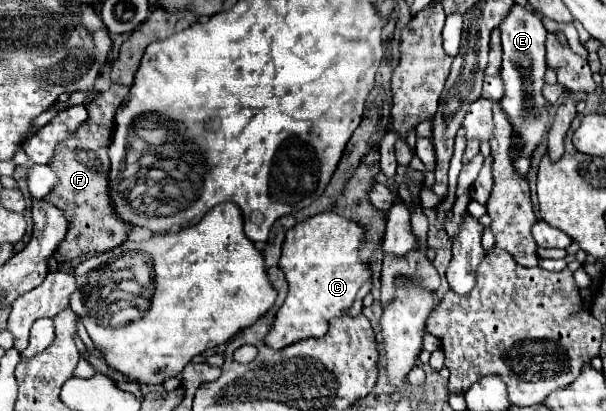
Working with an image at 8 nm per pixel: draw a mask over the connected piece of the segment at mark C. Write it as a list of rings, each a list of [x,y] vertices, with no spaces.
[[[334,211],[318,213],[286,231],[278,267],[288,281],[288,295],[276,313],[272,329],[266,333],[268,337],[264,337],[264,345],[284,349],[302,339],[324,337],[332,317],[354,317],[362,313],[362,299],[372,289],[372,273],[370,265],[362,265],[358,259],[360,245],[364,245],[364,231],[360,231],[360,225],[354,225],[354,221]]]

